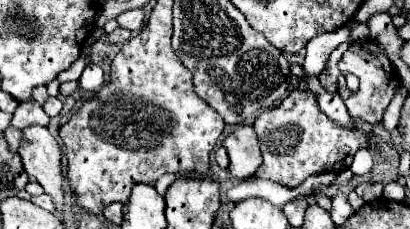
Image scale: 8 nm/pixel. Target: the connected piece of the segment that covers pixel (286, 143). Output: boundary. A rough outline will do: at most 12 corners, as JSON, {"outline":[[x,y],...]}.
{"outline":[[294,89],[254,121],[258,179],[350,167],[370,137]]}

